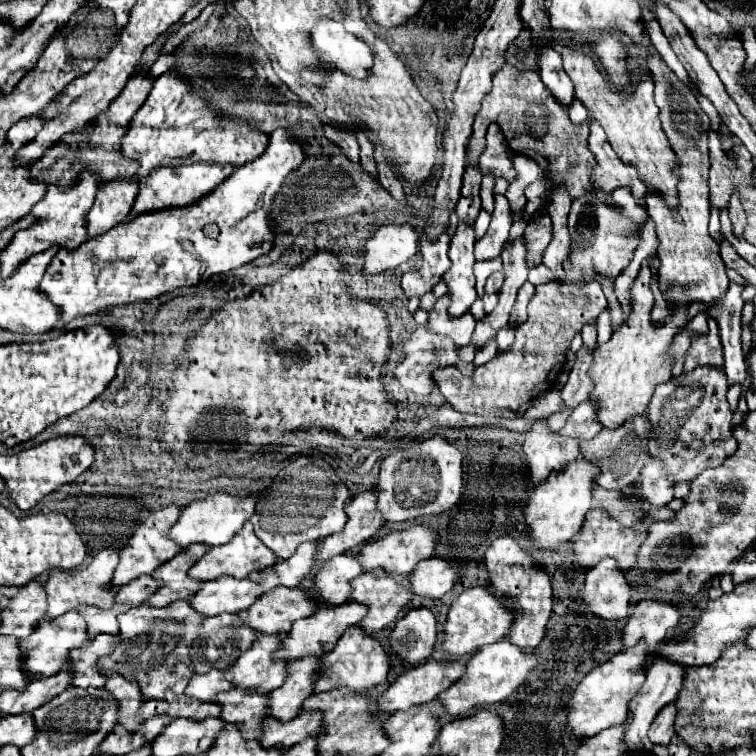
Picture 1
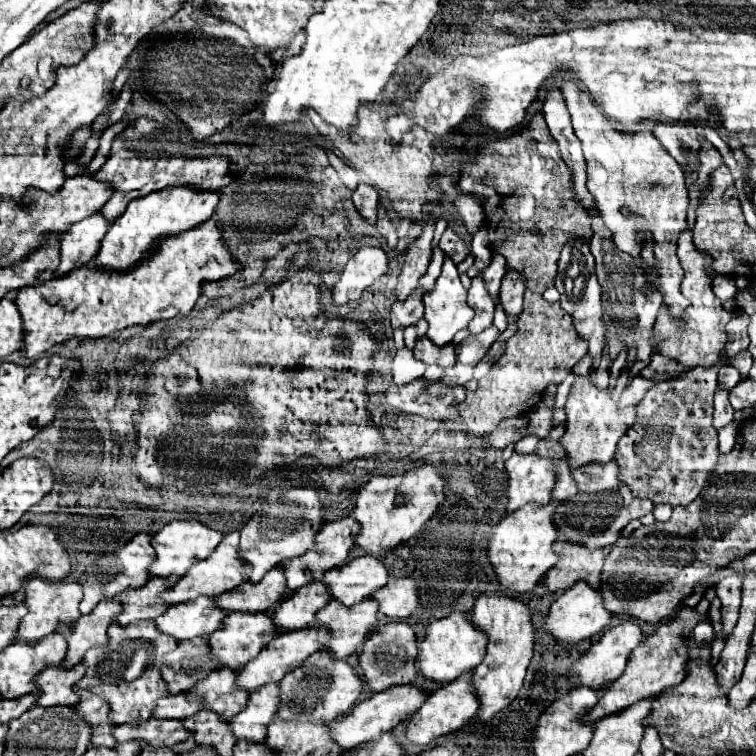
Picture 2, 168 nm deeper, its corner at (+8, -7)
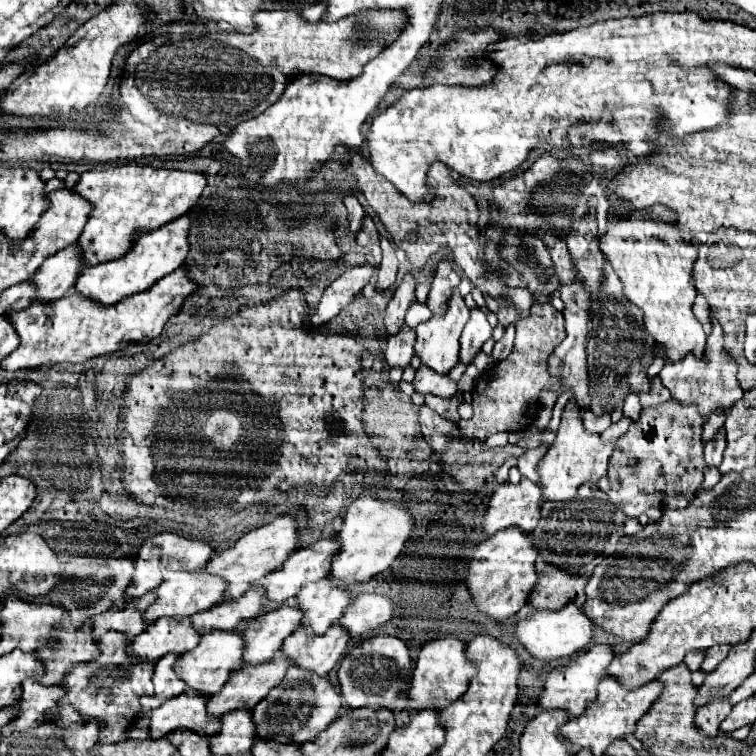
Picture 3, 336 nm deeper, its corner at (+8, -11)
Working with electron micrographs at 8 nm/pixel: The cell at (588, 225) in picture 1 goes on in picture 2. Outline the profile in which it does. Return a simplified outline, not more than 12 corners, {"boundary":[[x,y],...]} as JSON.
{"boundary":[[588,243],[558,261],[560,307],[600,365],[606,325]]}

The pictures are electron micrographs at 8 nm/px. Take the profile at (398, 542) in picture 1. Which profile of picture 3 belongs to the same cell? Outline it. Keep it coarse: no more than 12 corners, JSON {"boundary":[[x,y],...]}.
{"boundary":[[326,577],[302,585],[298,607],[316,635],[354,603],[348,589]]}

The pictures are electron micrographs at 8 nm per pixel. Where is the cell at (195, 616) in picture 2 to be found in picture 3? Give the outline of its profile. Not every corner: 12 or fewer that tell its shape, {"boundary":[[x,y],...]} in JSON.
{"boundary":[[190,617],[156,619],[128,653],[152,661],[200,641]]}

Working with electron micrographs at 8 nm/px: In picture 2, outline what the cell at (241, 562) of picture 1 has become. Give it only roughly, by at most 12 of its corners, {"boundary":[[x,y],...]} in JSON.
{"boundary":[[238,531],[226,533],[202,563],[168,591],[166,605],[216,597],[250,575],[238,557]]}

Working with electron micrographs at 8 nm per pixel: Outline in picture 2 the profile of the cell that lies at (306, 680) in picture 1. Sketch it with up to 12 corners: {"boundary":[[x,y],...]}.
{"boundary":[[278,685],[252,691],[230,719],[236,739],[262,743],[278,711]]}

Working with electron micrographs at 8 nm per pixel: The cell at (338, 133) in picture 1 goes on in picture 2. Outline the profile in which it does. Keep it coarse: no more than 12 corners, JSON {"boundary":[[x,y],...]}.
{"boundary":[[328,151],[330,165],[336,169],[350,191],[358,187],[360,173]]}

